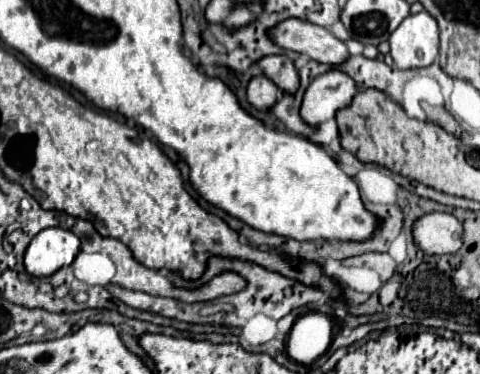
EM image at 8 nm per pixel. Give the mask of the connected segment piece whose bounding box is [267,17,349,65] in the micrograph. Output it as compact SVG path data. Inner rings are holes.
M291 17L279 21L279 25L269 29L267 33L275 45L297 53L307 53L313 61L319 63L339 65L349 57L349 51L343 41L339 41L327 29L303 19Z

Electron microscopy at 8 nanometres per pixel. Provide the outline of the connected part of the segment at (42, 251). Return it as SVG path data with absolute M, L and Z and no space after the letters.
M49 227L37 233L25 251L25 269L33 277L49 277L65 265L71 265L79 253L79 239L61 227Z

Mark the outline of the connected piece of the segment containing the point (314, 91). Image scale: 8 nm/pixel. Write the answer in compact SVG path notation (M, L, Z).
M331 69L315 77L303 97L301 105L303 121L309 125L321 125L323 121L333 119L339 109L351 105L351 99L355 97L357 91L359 89L355 81L339 69Z

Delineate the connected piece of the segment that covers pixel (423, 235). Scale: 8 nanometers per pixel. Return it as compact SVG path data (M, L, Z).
M427 213L413 223L415 245L429 255L455 253L463 245L463 225L451 213Z

